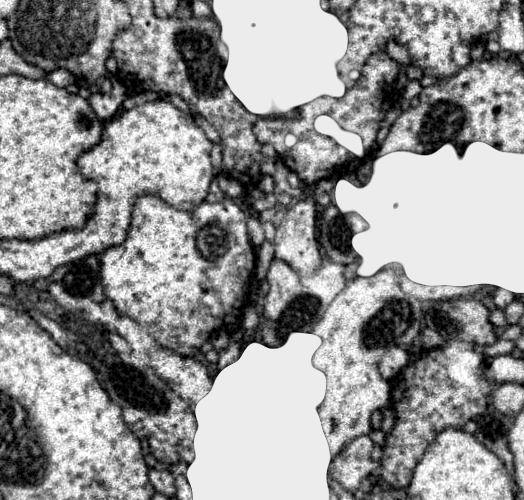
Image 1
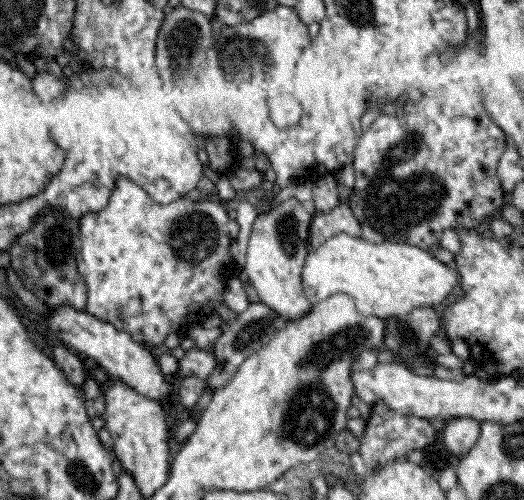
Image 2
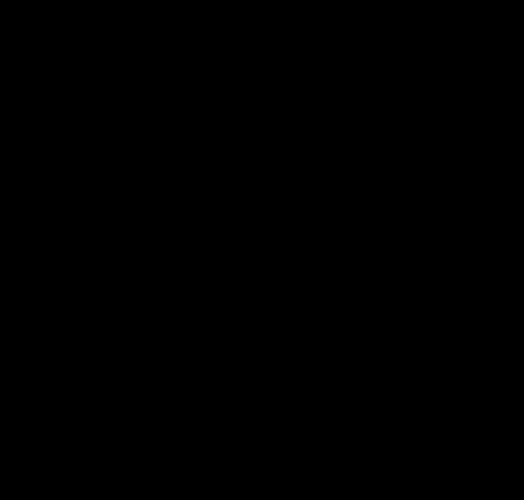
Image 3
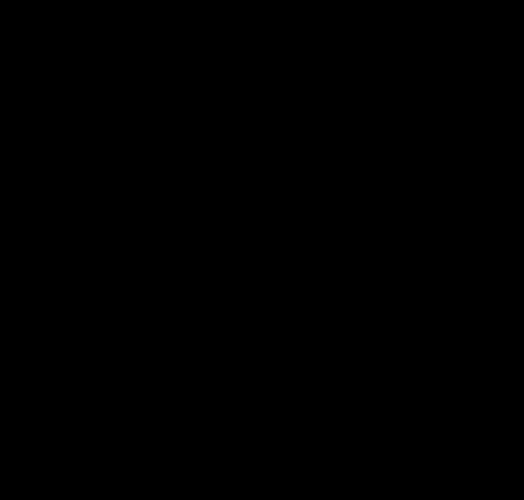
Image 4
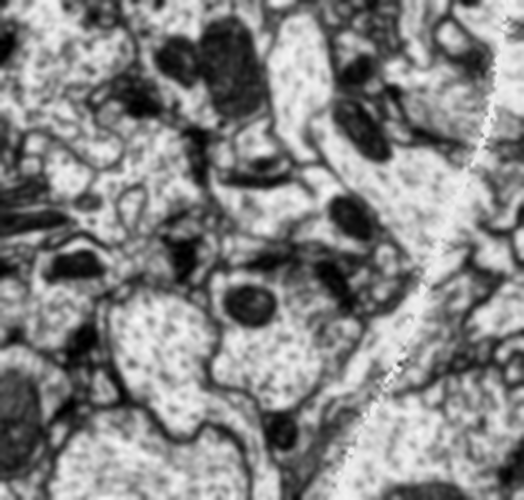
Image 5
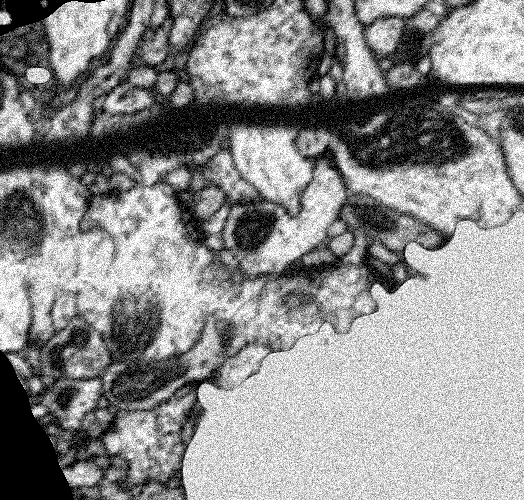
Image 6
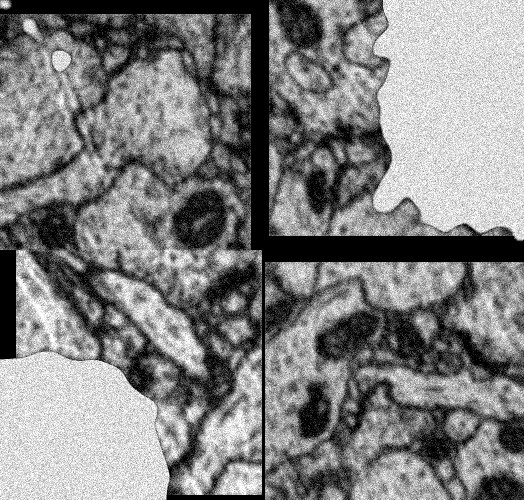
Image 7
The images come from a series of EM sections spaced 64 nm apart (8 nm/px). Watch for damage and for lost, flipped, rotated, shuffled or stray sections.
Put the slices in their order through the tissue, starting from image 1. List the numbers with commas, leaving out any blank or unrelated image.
1, 5, 7, 2, 6

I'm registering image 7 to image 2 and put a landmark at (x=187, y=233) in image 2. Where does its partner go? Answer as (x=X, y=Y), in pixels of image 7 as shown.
(x=192, y=214)

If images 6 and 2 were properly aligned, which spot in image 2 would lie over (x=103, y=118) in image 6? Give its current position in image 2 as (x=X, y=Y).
(x=498, y=145)

